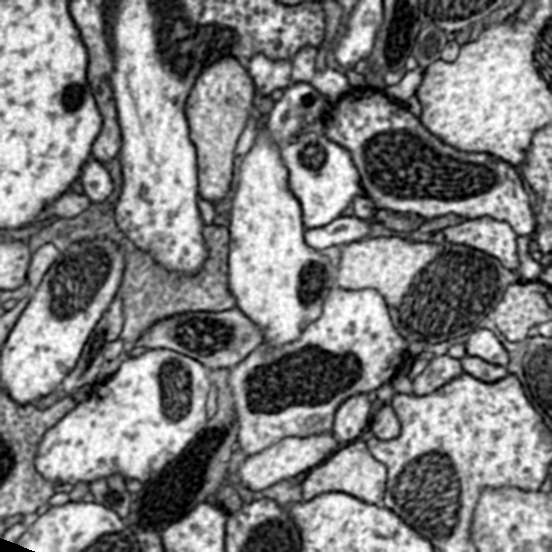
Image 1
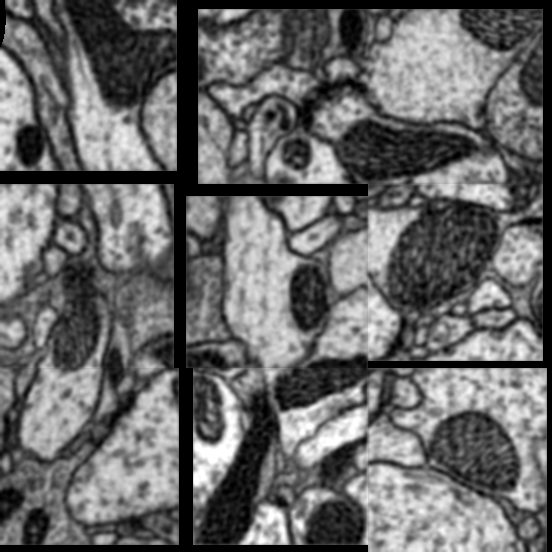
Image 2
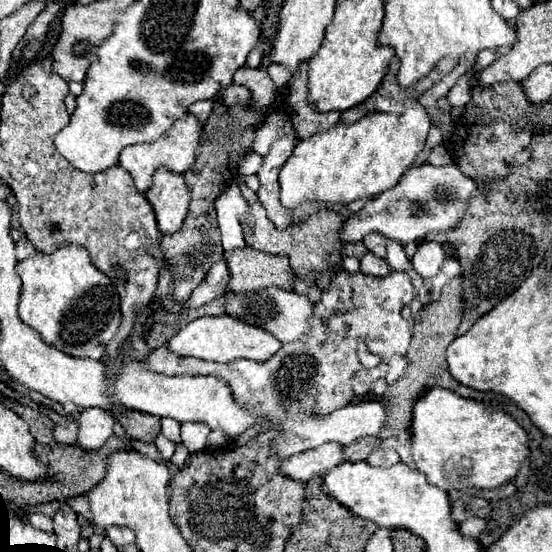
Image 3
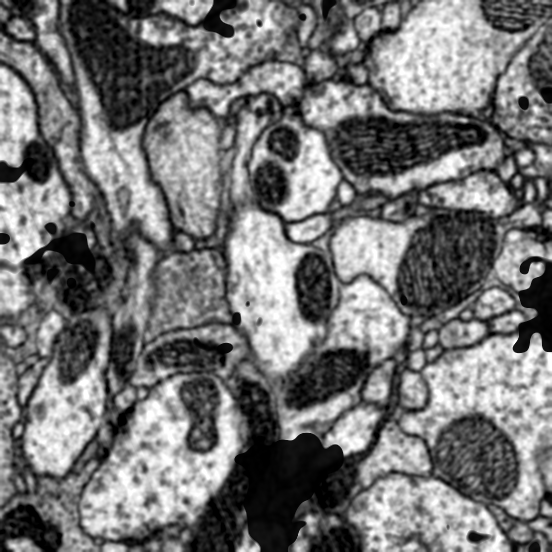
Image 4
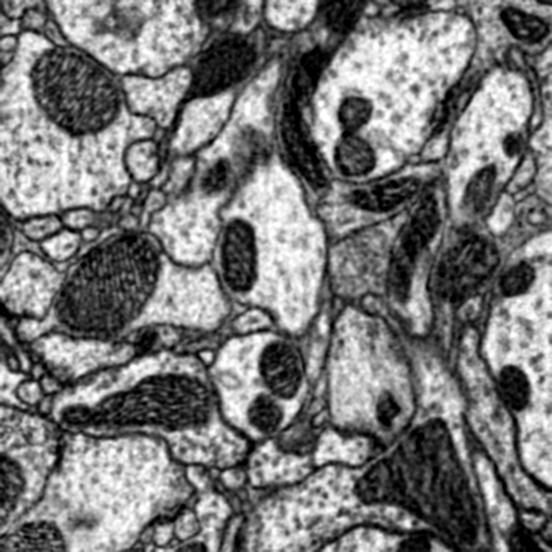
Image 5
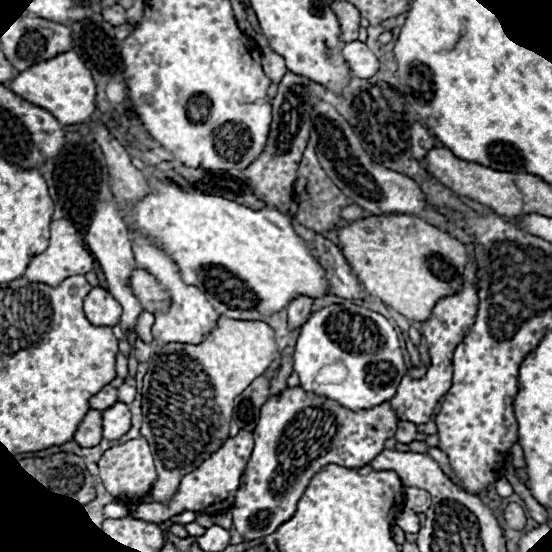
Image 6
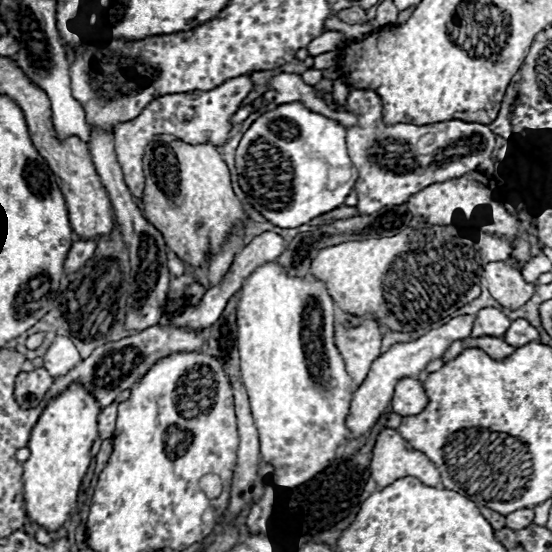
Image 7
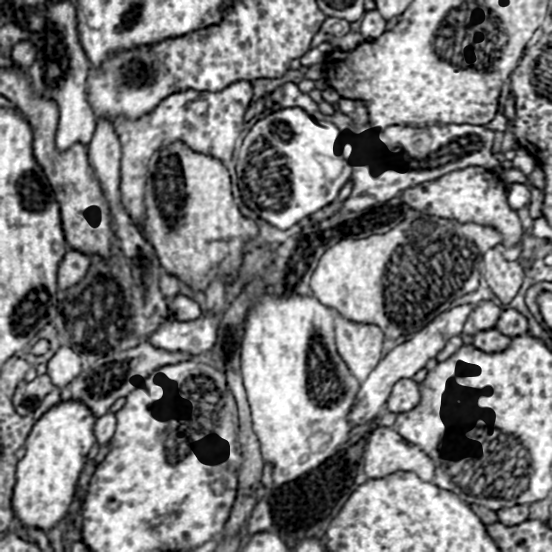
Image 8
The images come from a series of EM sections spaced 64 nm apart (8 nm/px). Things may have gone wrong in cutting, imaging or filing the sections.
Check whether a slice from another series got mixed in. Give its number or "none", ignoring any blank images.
3

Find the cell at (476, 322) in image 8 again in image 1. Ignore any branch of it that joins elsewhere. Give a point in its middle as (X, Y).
(484, 345)

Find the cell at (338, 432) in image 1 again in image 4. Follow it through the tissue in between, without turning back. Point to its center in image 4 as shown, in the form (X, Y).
(378, 390)

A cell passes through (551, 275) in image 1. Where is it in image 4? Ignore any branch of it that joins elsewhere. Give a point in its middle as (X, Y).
(430, 263)

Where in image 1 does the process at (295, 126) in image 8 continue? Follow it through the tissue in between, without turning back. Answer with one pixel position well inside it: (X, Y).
(322, 175)

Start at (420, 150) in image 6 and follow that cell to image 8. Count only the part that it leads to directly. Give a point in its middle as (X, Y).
(74, 267)

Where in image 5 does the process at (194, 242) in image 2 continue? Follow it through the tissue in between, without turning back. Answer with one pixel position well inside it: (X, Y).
(371, 303)

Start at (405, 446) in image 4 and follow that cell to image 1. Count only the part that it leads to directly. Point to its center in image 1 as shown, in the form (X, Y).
(354, 471)

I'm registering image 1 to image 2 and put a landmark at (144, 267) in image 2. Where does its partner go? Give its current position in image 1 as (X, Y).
(159, 237)

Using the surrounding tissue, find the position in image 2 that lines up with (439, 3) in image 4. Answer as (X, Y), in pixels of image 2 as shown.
(429, 17)

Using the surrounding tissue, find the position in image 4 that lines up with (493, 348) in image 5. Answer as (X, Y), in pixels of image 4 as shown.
(59, 205)

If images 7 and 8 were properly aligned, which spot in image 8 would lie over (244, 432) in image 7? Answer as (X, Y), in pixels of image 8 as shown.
(249, 435)

